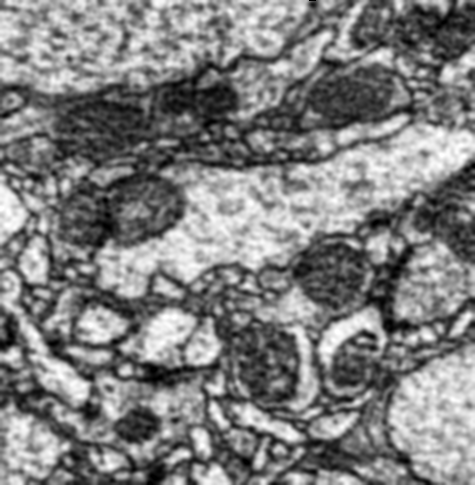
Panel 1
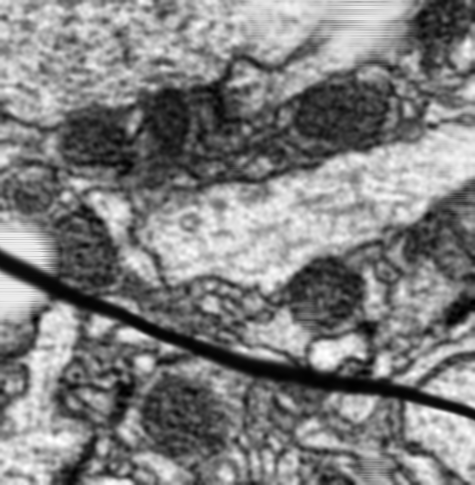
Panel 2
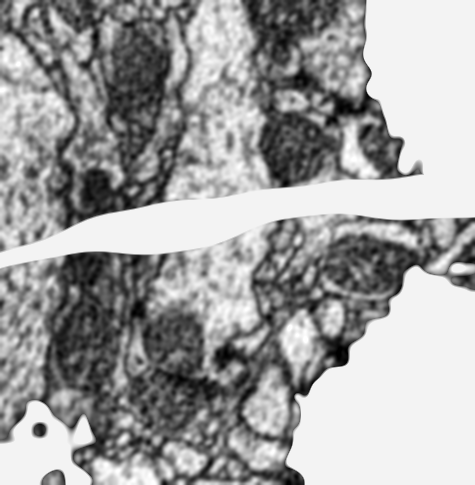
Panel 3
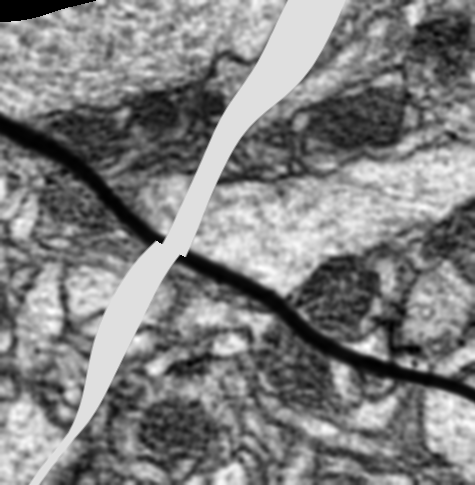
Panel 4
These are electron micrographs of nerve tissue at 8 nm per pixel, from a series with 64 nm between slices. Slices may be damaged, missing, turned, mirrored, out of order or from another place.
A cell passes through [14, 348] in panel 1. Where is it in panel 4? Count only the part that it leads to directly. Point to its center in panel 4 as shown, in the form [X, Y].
[2, 343]

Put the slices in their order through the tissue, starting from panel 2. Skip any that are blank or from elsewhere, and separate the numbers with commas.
2, 4, 3, 1

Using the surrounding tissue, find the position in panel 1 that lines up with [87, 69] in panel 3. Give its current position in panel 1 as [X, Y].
[331, 52]

